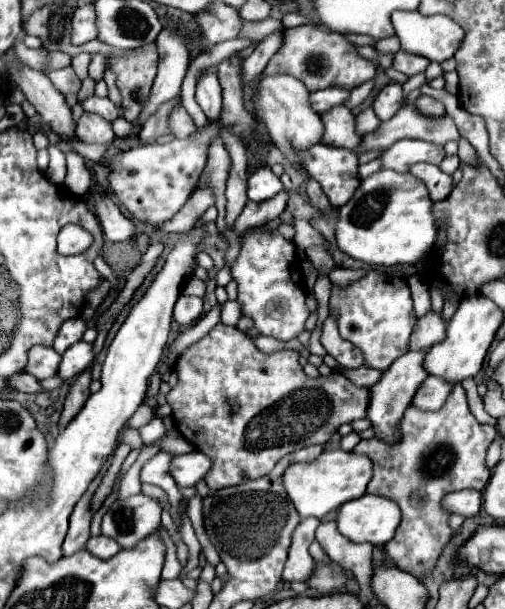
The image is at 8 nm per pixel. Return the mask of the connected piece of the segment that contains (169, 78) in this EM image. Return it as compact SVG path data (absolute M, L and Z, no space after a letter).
M164 29L158 39L158 53L160 53L160 65L156 81L150 89L150 97L146 103L146 109L142 117L134 123L136 131L142 129L146 119L164 103L170 99L180 97L180 85L184 81L186 69L188 69L188 39L180 37L174 29Z

